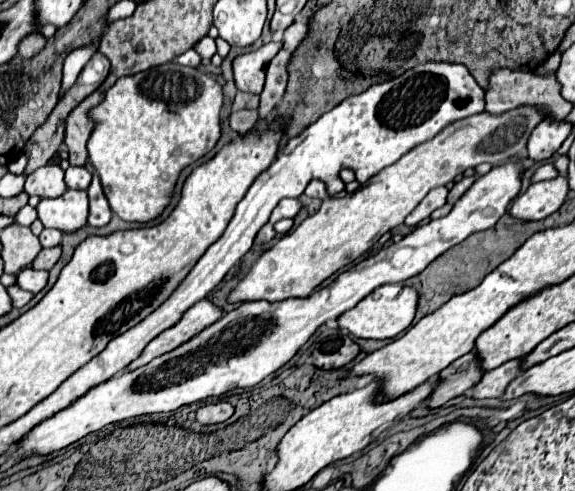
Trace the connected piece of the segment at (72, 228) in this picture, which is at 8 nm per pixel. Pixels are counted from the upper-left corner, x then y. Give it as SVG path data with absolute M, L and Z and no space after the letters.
M67 190L59 198L43 198L37 206L39 220L45 228L57 228L61 232L77 232L87 226L89 200L83 190Z

